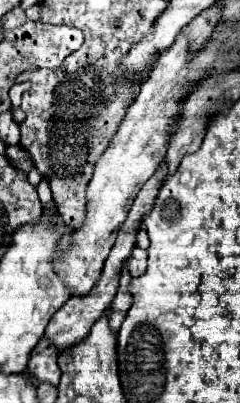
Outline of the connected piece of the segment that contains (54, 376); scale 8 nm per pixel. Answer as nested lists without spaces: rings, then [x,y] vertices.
[[[42,338],[36,348],[32,350],[30,362],[28,362],[28,372],[30,376],[34,376],[40,382],[50,382],[54,386],[58,386],[60,382],[60,368],[58,368],[58,352],[54,352],[54,344],[50,344],[50,340]]]

